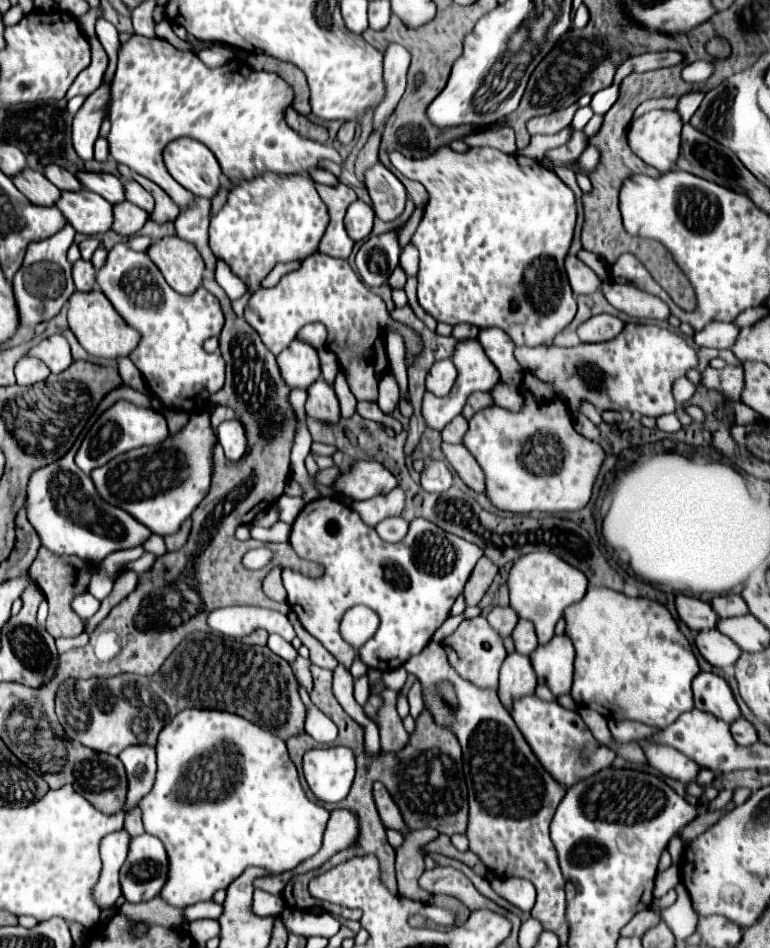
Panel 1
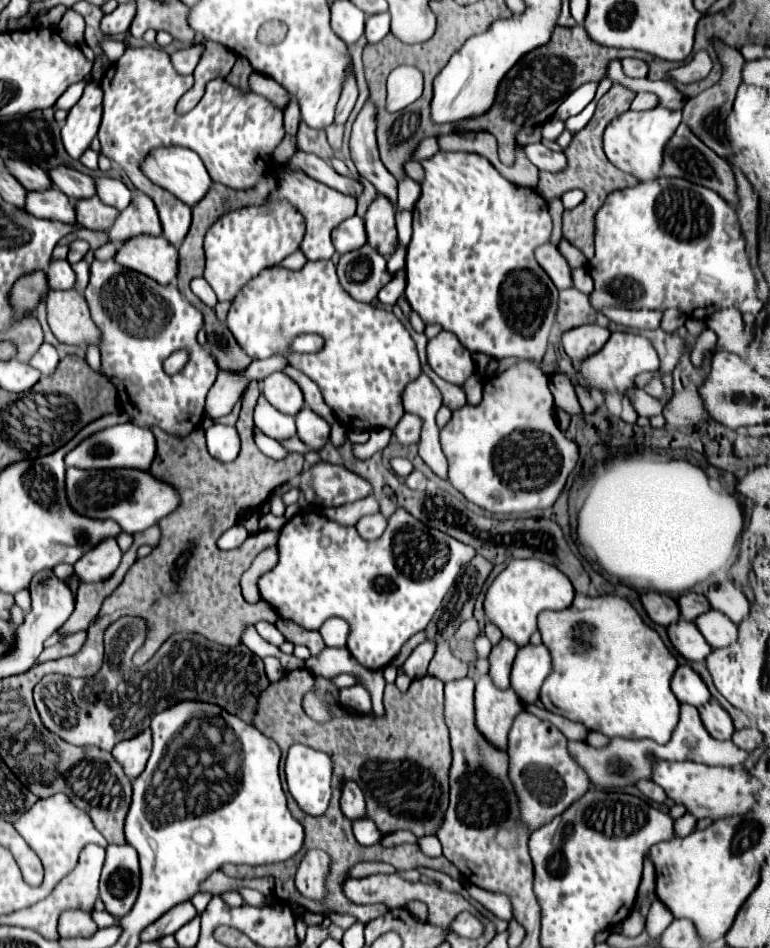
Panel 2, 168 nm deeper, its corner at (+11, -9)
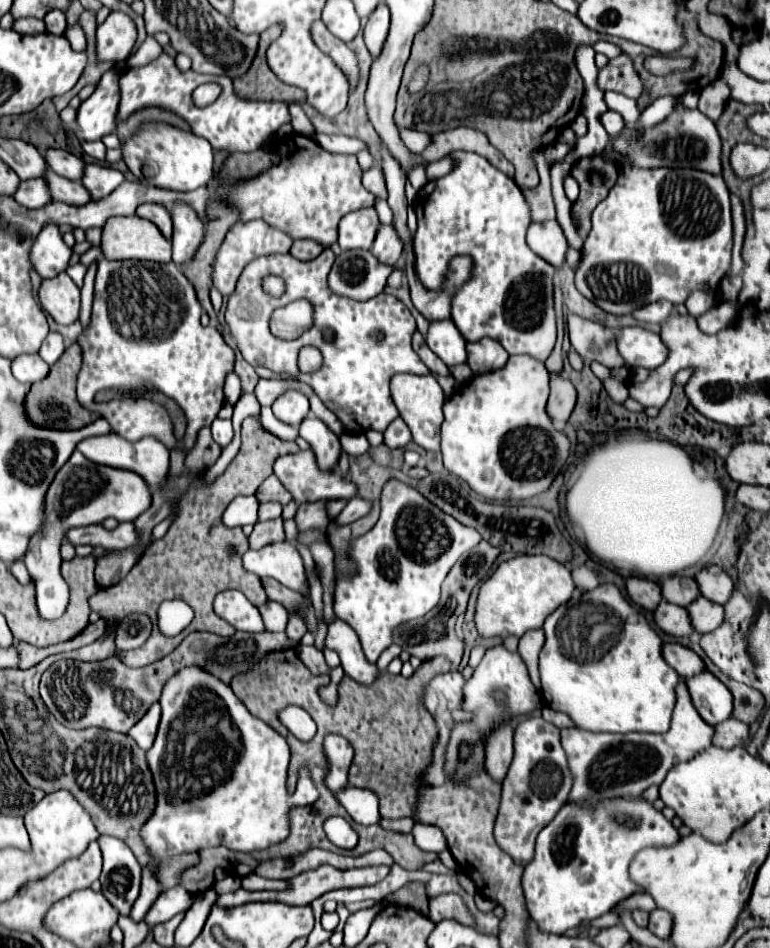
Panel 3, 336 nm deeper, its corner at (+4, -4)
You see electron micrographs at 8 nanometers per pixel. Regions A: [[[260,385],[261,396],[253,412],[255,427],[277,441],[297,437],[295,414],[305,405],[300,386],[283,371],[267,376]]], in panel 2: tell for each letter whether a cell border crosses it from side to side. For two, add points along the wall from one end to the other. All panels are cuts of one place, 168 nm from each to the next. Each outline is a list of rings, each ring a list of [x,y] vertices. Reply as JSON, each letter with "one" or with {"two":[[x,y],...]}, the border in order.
{"A":{"two":[[261,395],[285,414],[294,416]]}}

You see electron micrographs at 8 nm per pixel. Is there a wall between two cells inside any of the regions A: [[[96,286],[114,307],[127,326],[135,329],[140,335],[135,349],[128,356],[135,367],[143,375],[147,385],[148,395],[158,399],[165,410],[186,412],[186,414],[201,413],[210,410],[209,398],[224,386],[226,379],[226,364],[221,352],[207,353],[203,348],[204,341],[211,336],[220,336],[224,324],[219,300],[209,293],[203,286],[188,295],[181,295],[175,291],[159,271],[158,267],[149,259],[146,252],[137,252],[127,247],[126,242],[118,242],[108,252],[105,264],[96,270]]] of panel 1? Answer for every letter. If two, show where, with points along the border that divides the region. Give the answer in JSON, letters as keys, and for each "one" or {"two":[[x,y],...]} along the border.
{"A":"one"}

